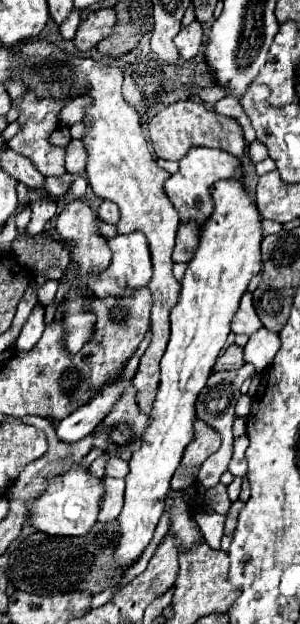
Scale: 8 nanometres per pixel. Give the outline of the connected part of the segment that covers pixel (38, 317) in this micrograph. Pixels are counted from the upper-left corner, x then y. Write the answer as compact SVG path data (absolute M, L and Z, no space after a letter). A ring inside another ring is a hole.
M37 303L33 307L33 311L29 313L25 325L21 327L21 335L17 337L17 349L19 351L21 349L23 351L31 349L39 341L43 329L45 329L45 305L43 303Z

